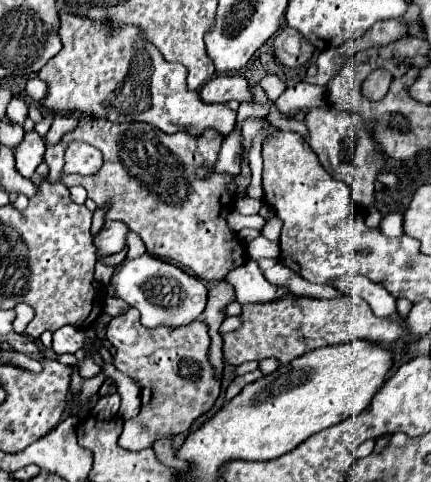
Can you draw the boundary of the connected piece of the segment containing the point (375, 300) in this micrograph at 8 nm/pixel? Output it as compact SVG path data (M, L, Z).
M364 276L340 278L340 282L336 282L334 288L342 290L344 294L350 294L350 296L360 294L370 304L370 308L374 310L374 314L378 318L392 318L396 314L396 298L392 298L392 294L384 286L370 282Z

